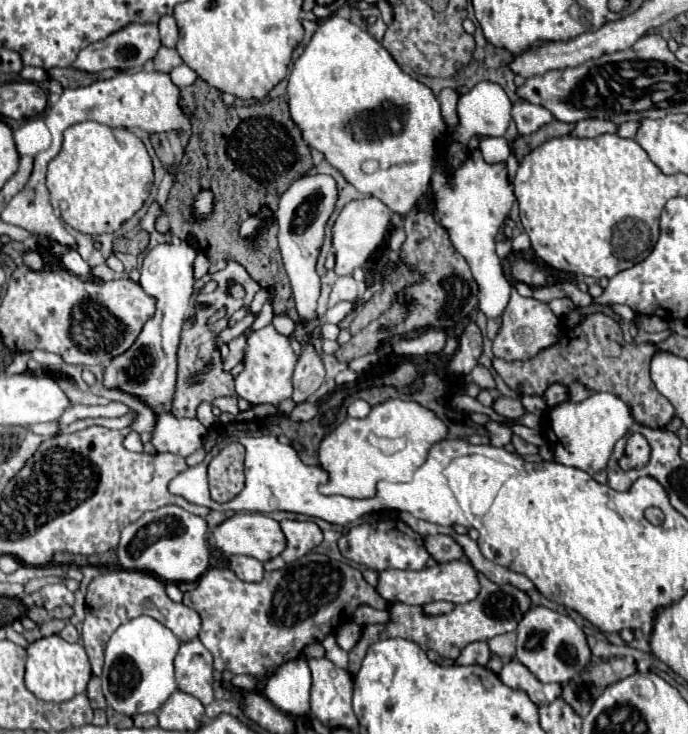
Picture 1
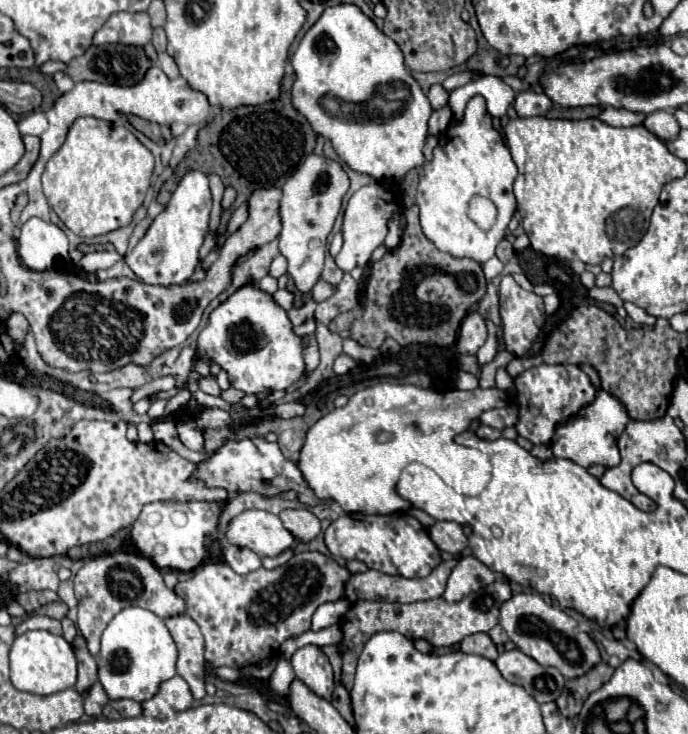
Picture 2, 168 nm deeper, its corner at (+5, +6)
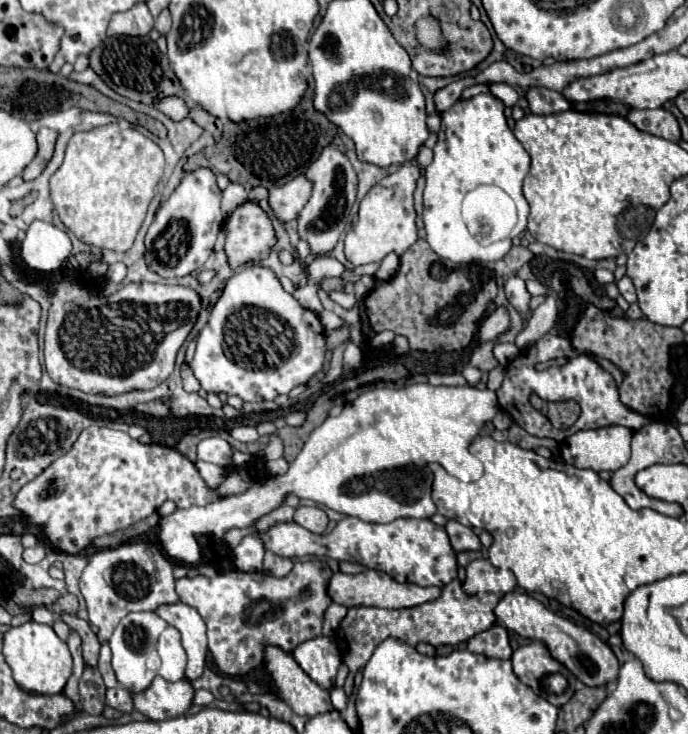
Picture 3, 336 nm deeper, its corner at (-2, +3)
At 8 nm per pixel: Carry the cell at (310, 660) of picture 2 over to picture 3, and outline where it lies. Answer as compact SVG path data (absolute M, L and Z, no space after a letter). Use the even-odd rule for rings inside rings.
M323 635L307 639L293 649L293 657L319 687L329 689L335 685L335 675L337 667L341 665L341 657L333 639Z

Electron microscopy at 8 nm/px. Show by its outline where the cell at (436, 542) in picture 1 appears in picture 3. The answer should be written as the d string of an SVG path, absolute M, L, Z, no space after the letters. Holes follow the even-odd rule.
M449 521L447 525L445 525L445 529L447 529L447 535L449 535L449 539L451 539L451 547L459 553L459 551L477 551L477 549L481 549L481 541L479 541L479 537L473 533L473 529L471 527L467 527L467 525L461 525L459 521Z

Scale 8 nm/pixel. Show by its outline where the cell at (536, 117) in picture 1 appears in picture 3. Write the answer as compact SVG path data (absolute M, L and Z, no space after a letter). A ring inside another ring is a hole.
M529 87L525 97L529 101L531 111L537 115L561 113L561 111L567 111L571 107L571 103L559 91L545 89L545 87Z

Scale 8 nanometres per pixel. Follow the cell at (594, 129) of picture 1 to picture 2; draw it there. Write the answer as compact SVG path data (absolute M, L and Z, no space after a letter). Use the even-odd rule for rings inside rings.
M602 108L600 114L598 114L598 120L610 124L610 126L636 126L636 124L642 124L644 120L644 114L634 114L634 112L628 112L628 110L616 110L616 108Z

